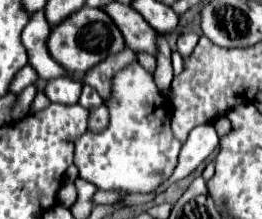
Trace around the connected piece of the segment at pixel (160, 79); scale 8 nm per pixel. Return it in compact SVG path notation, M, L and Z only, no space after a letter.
M164 35L158 37L156 61L158 61L158 67L156 67L156 73L154 73L154 81L156 81L158 89L162 91L162 95L168 97L170 83L172 83L172 63L170 63L170 47L168 47Z

